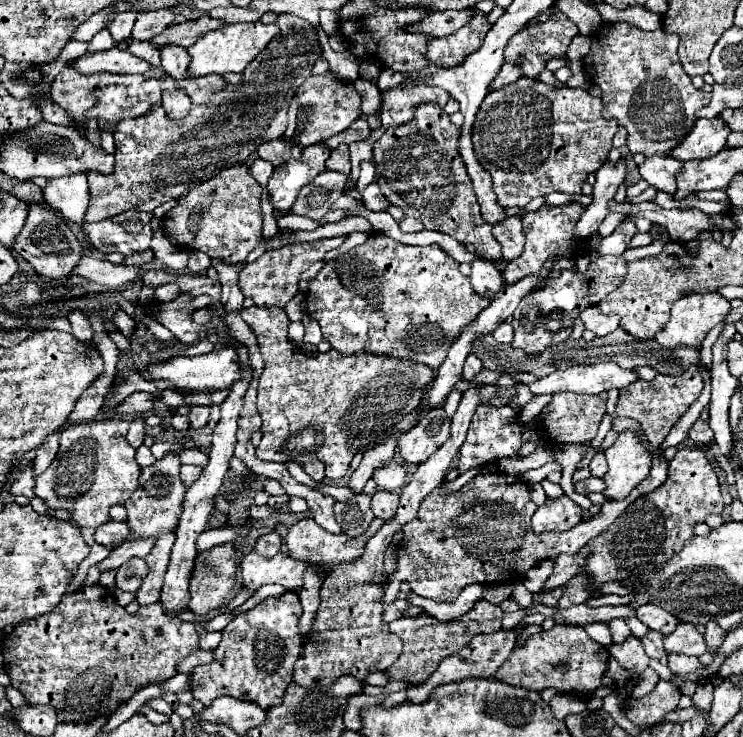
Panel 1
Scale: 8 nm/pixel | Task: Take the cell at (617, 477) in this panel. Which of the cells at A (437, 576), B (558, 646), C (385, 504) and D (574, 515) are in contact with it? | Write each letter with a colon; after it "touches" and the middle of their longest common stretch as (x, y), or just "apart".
A: touches (636, 485)
B: apart
C: apart
D: apart

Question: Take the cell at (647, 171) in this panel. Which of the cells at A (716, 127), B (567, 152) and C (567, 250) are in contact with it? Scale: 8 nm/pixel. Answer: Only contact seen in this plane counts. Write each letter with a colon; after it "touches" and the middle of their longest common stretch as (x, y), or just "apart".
A: touches (676, 158)
B: apart
C: apart

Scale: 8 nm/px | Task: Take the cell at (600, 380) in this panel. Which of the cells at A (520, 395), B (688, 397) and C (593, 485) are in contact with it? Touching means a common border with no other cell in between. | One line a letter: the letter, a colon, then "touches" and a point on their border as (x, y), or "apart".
A: touches (529, 391)
B: touches (629, 384)
C: apart

